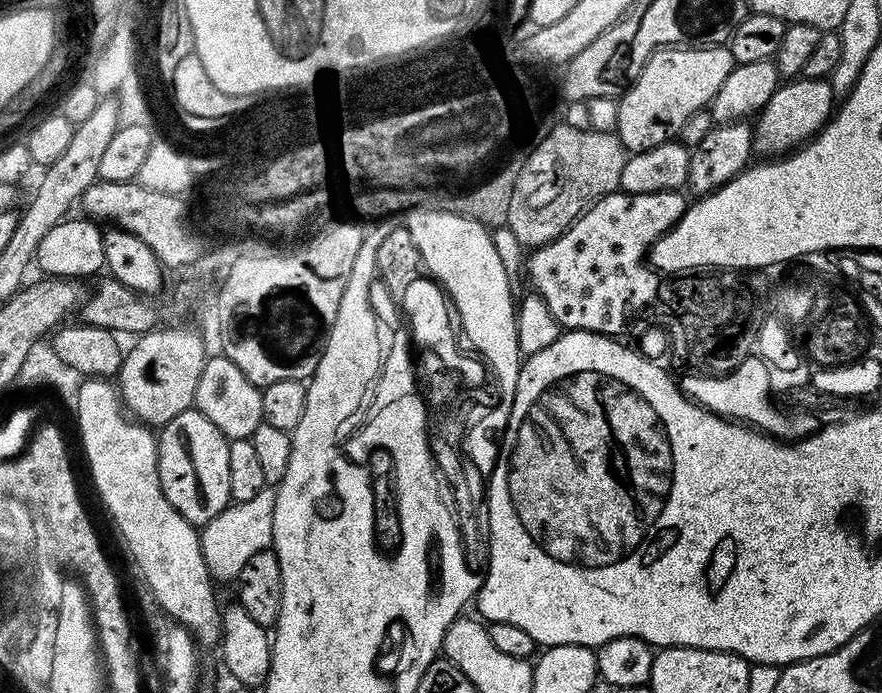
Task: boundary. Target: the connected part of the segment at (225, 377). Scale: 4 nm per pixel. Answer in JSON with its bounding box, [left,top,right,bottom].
[194,354,264,442]

